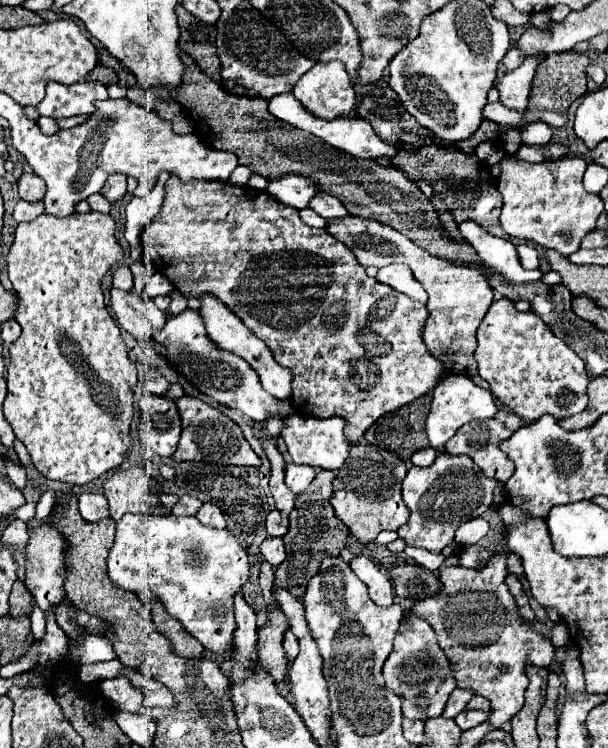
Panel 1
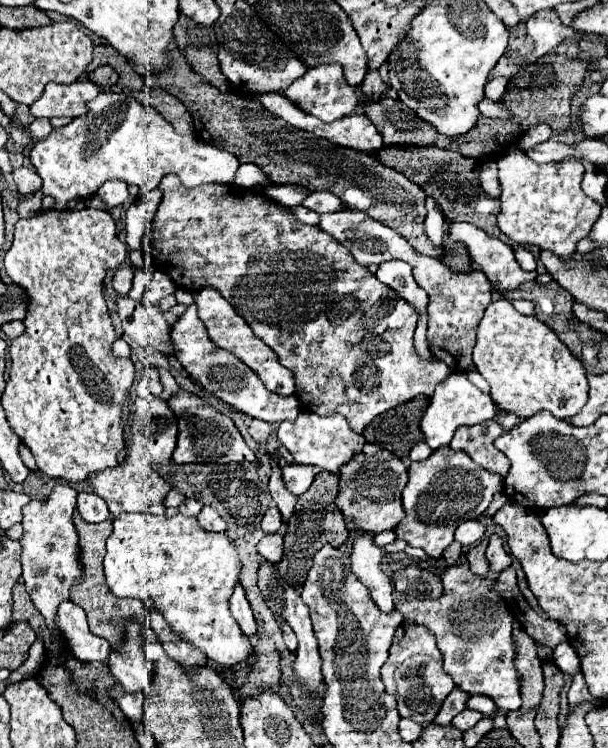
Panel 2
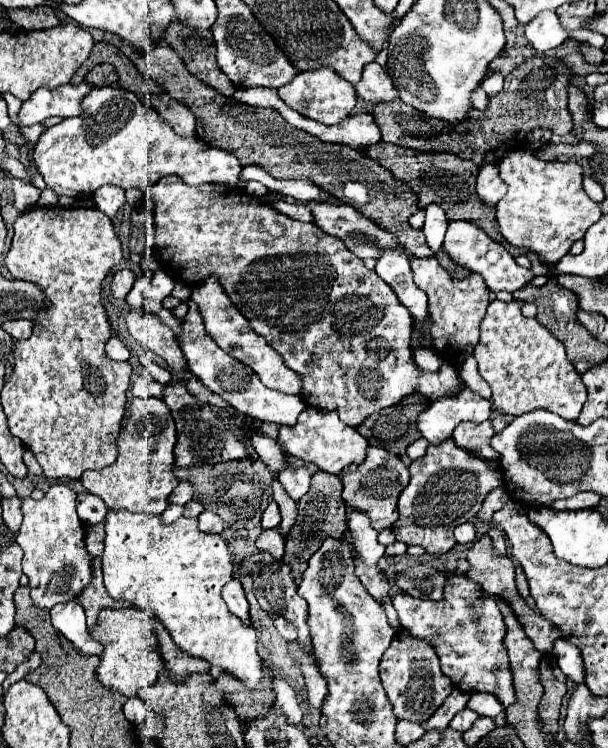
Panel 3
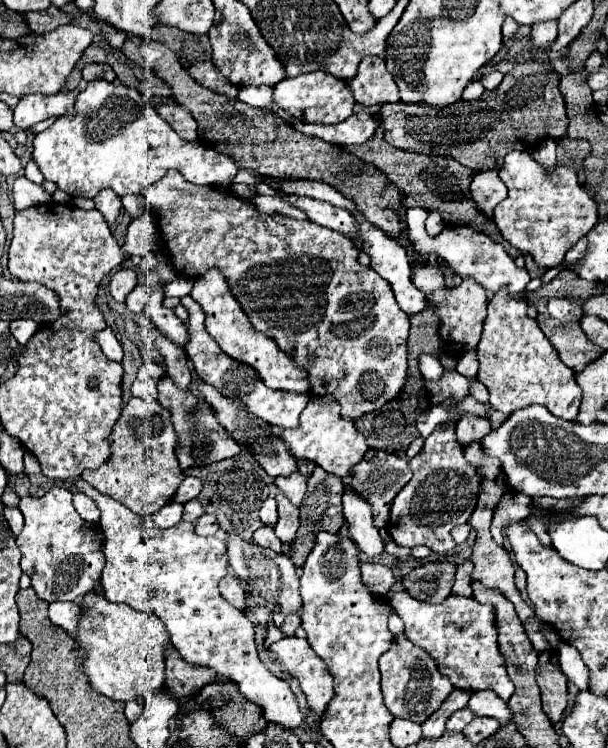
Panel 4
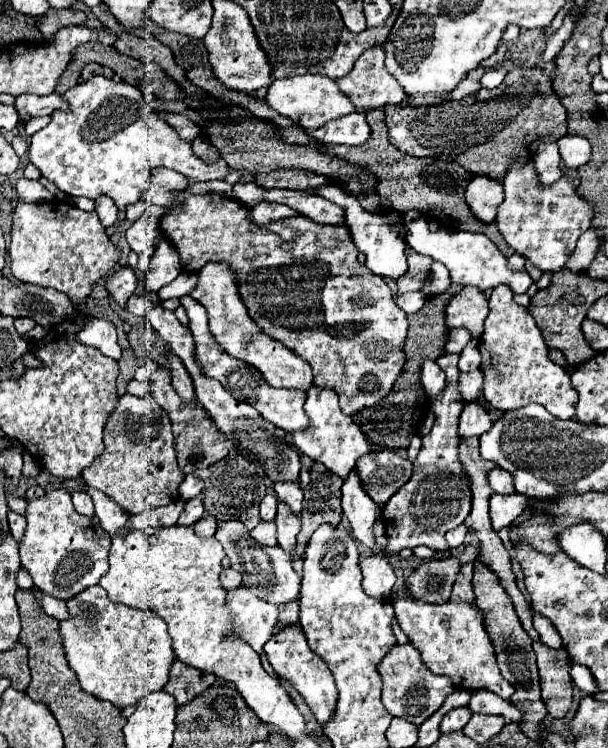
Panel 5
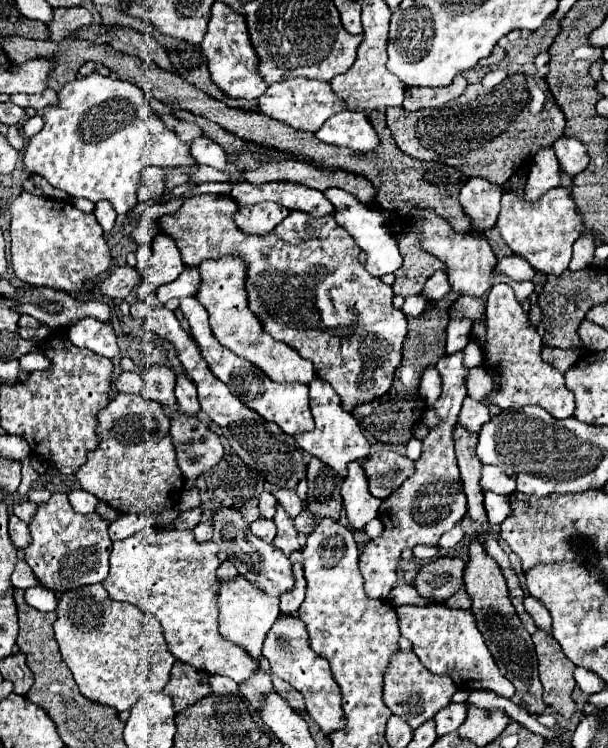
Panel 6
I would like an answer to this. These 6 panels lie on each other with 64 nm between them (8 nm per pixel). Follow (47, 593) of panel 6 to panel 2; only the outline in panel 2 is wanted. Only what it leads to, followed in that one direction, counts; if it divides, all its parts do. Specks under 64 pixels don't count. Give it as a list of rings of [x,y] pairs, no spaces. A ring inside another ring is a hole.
[[[70,600],[62,602],[56,610],[56,626],[62,630],[74,658],[84,662],[90,660],[106,662],[110,654],[110,644],[108,640],[98,638],[88,630],[86,614],[80,606],[76,606]]]

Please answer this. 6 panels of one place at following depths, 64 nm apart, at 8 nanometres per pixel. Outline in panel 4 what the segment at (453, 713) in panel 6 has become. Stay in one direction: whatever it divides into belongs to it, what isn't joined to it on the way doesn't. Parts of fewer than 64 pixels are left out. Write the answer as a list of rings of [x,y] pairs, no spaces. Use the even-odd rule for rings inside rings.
[[[462,708],[462,710],[456,710],[448,722],[446,722],[446,730],[452,730],[452,732],[462,732],[462,728],[474,718],[474,714],[468,710],[468,708]]]

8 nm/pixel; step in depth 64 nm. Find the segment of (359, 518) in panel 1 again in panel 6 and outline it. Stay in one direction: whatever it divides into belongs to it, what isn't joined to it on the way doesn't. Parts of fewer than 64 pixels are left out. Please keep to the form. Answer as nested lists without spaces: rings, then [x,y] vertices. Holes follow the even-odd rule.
[[[392,450],[378,452],[364,462],[364,472],[368,476],[370,494],[384,500],[390,496],[404,480],[408,480],[416,468],[414,462],[402,454],[396,454]]]

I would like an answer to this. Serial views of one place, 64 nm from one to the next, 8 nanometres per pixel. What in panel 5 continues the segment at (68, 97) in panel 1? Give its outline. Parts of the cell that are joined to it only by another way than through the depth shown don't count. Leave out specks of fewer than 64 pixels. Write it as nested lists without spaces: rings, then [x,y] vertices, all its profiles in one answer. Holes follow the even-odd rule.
[[[52,92],[48,96],[28,96],[22,94],[16,98],[16,110],[20,116],[48,116],[54,110],[68,110],[68,104],[62,100],[60,94]]]

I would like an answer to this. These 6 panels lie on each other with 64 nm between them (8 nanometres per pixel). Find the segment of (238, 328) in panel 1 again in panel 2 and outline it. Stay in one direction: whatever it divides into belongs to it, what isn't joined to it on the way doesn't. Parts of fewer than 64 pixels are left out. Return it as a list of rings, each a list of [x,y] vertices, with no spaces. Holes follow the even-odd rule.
[[[206,286],[198,292],[194,292],[194,302],[198,306],[198,316],[200,320],[204,322],[206,330],[208,330],[208,336],[210,340],[228,350],[230,354],[234,354],[236,358],[240,358],[246,366],[250,366],[260,378],[262,378],[262,384],[270,390],[270,392],[276,392],[280,396],[290,396],[294,394],[296,390],[296,384],[294,384],[294,378],[292,378],[292,372],[284,366],[280,366],[278,358],[276,358],[276,352],[272,348],[268,348],[260,338],[254,336],[252,328],[248,326],[248,322],[244,322],[244,318],[240,318],[236,314],[236,310],[232,310],[230,302],[224,300],[224,296],[220,292],[216,292],[216,288],[212,286]]]

